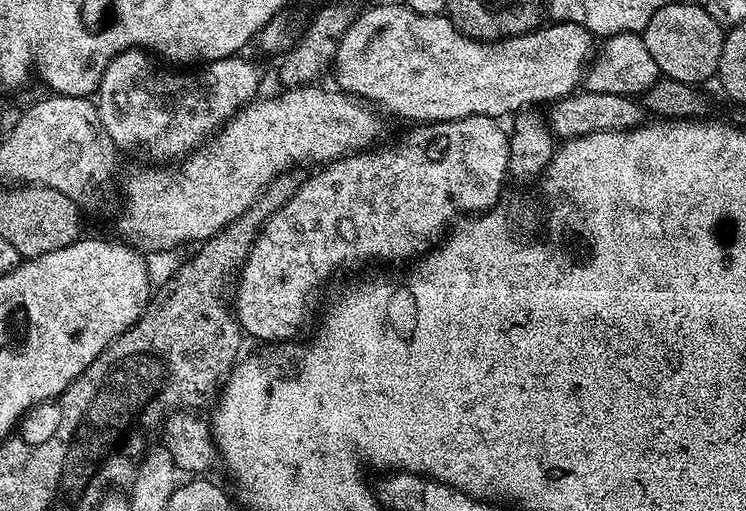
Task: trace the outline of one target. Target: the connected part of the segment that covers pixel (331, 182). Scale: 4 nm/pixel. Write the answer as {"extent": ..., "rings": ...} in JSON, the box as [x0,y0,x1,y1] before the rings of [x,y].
{"extent":[234,116,509,342],"rings":[[[467,116],[457,120],[441,120],[438,124],[425,123],[423,126],[412,126],[408,133],[397,144],[389,148],[373,146],[362,152],[354,152],[351,156],[344,156],[341,160],[334,160],[331,164],[325,164],[312,177],[301,183],[298,194],[282,206],[272,217],[264,223],[263,230],[256,235],[252,243],[250,254],[244,262],[243,268],[238,273],[240,289],[234,296],[234,311],[236,320],[240,323],[240,331],[245,337],[253,336],[256,340],[268,340],[264,342],[292,342],[304,328],[308,315],[312,312],[312,299],[316,291],[335,274],[339,268],[352,268],[355,264],[364,264],[367,260],[408,260],[415,261],[426,252],[440,243],[442,237],[449,231],[450,226],[455,225],[465,214],[483,214],[499,205],[502,197],[500,191],[504,188],[504,180],[509,179],[508,174],[508,137],[505,129],[500,129],[495,119],[490,116]]]}

